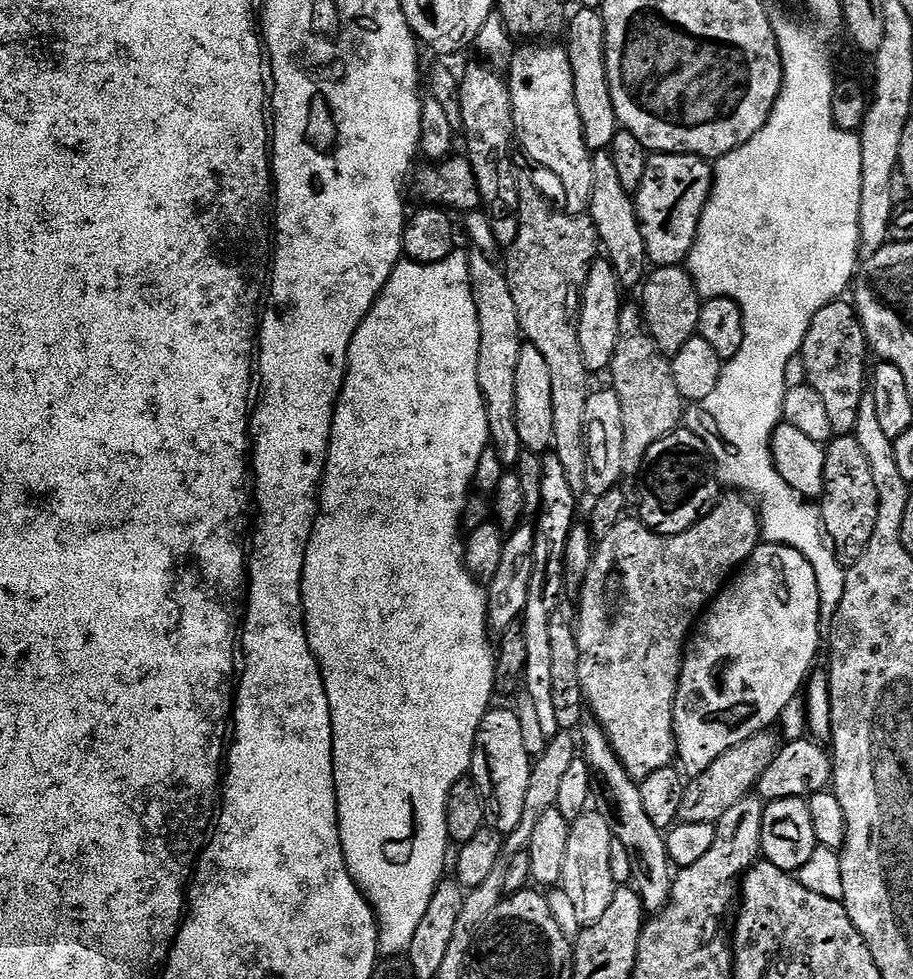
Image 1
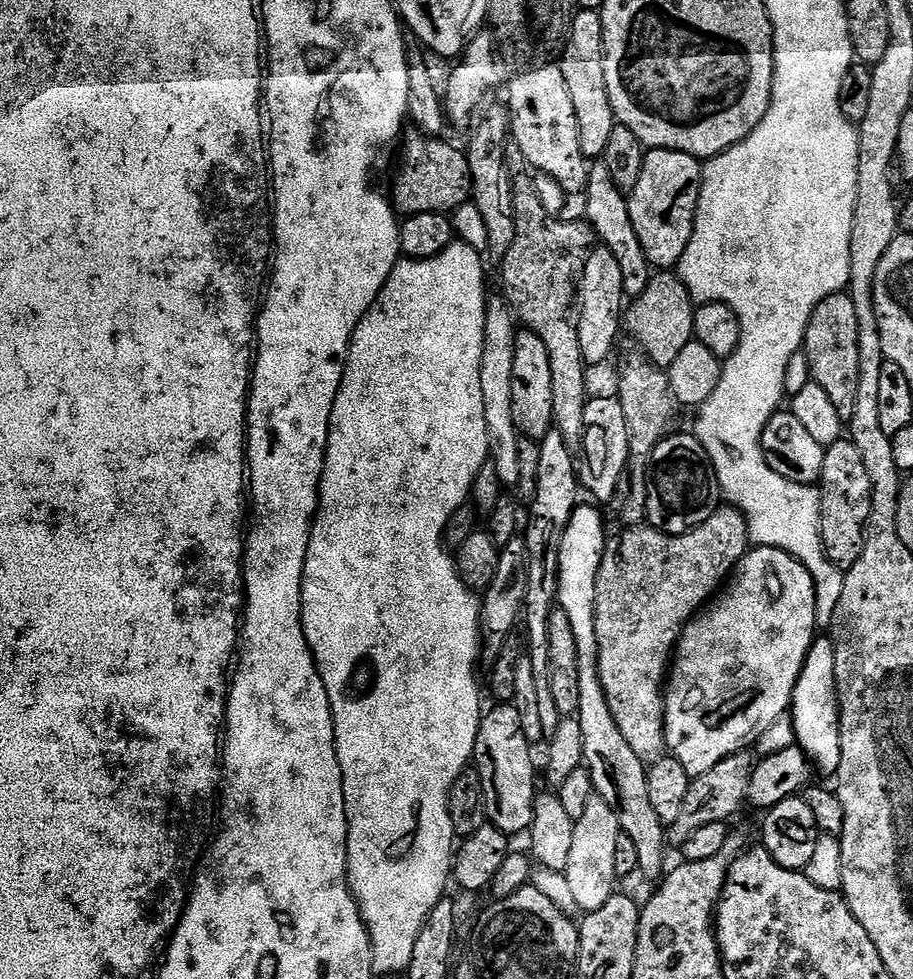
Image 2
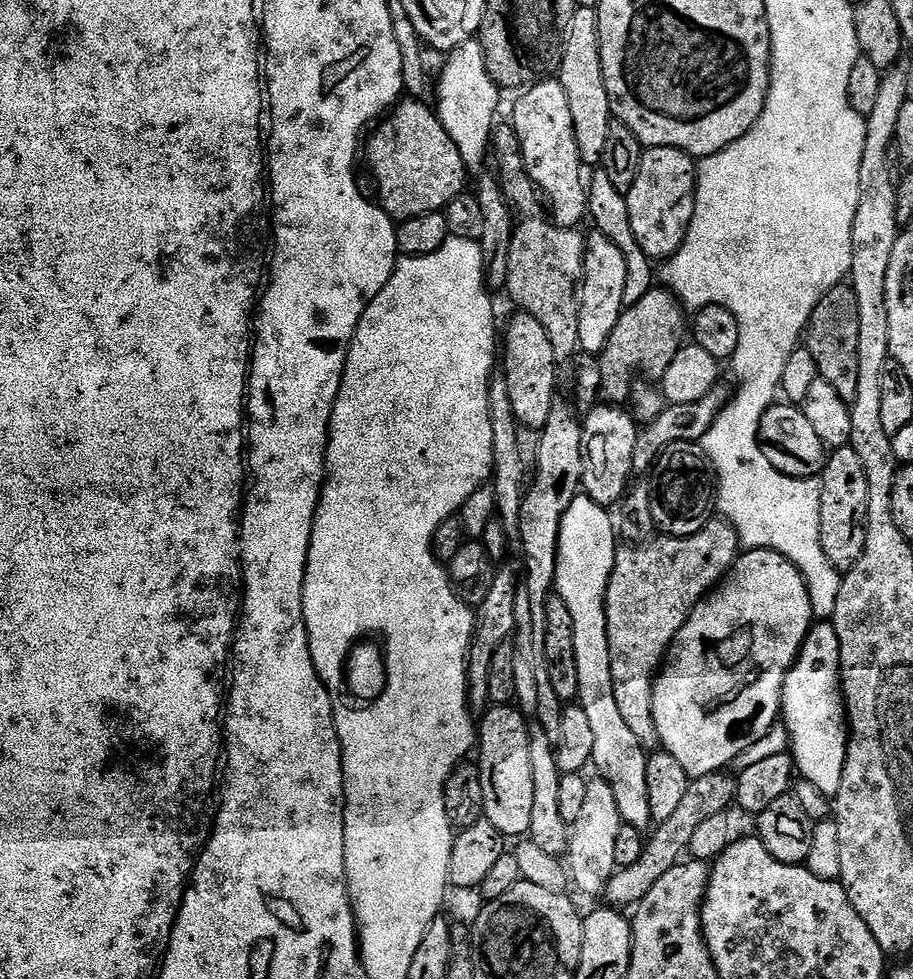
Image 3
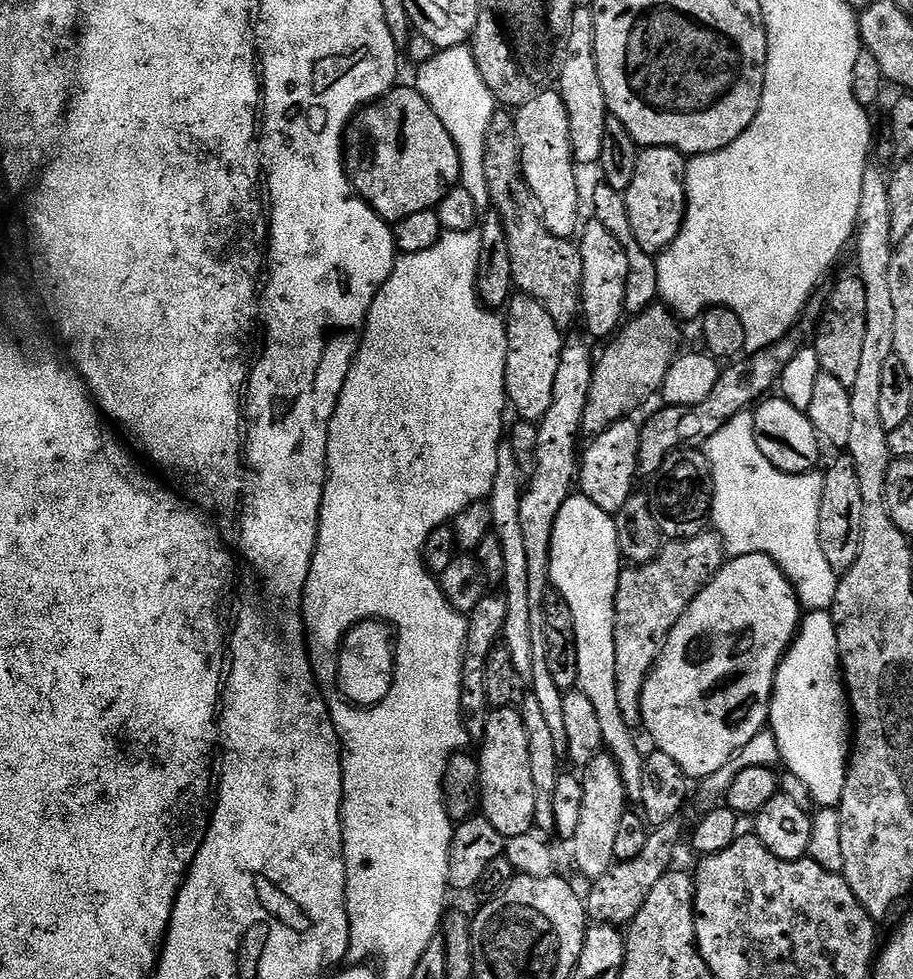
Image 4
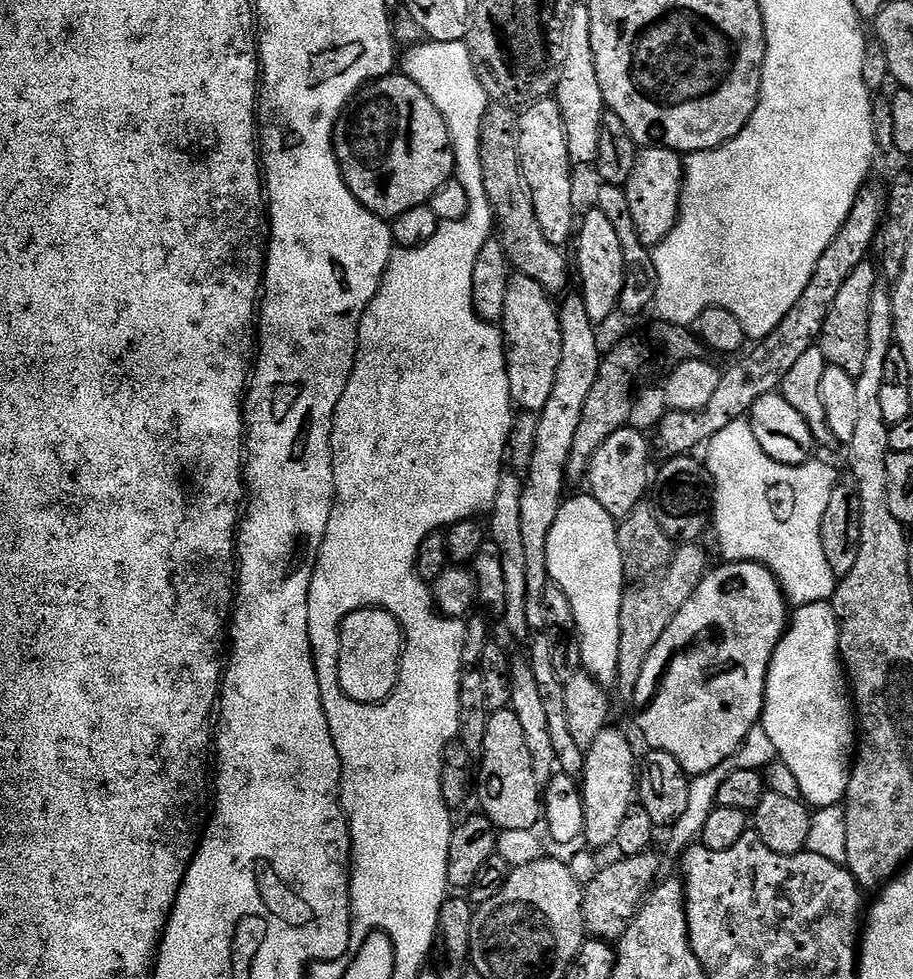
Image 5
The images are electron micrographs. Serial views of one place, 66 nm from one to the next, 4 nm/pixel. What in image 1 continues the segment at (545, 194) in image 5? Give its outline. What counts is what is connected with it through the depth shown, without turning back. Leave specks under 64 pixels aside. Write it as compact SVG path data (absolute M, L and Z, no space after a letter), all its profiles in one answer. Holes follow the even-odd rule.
M544 42L539 46L524 46L516 53L516 57L512 59L510 67L506 72L506 79L508 81L508 89L512 95L512 109L514 110L514 126L516 127L515 139L524 147L524 152L536 164L541 164L548 172L553 172L556 175L556 180L560 183L560 188L564 191L563 207L567 209L573 216L585 215L588 211L588 203L592 197L594 190L594 166L592 165L593 153L586 146L586 138L582 130L582 118L578 114L578 102L574 102L574 74L570 70L570 58L568 57L567 47L556 45L556 42Z

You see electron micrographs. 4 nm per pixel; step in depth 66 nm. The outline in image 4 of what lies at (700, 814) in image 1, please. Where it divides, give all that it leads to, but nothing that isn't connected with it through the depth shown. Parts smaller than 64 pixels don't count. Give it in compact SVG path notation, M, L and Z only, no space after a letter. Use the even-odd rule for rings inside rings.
M679 819L671 820L665 824L657 824L648 833L646 847L640 851L638 858L630 858L623 862L613 863L606 874L602 874L597 880L591 881L588 896L586 892L586 911L597 924L615 924L627 926L642 910L650 890L673 867L672 859L676 856L676 847L680 844Z

